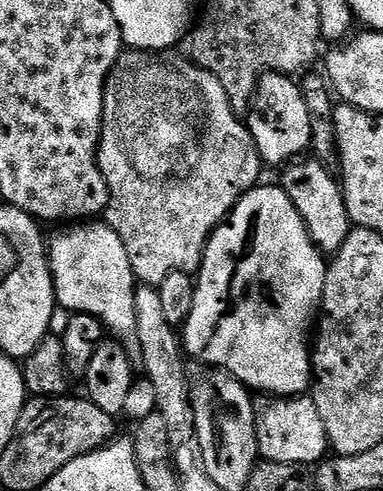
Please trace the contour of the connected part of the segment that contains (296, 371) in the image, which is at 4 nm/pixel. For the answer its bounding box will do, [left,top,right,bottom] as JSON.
[182,184,328,396]

